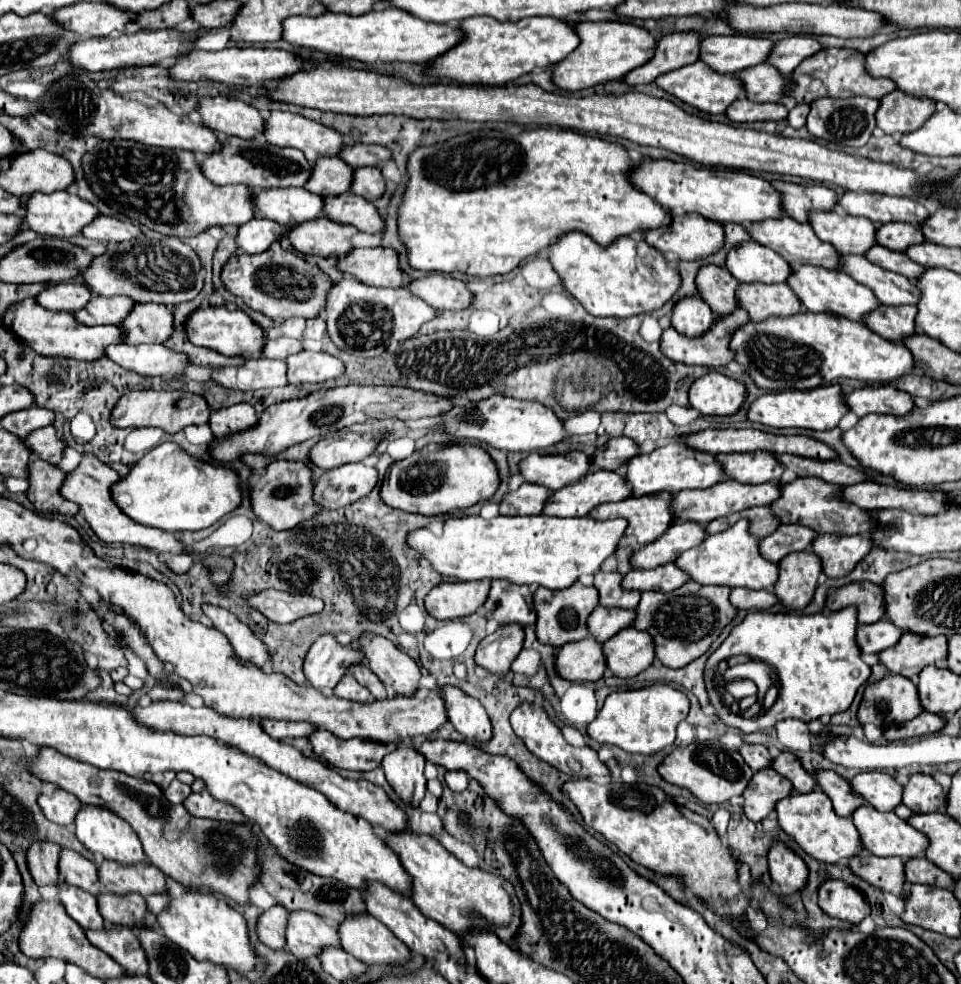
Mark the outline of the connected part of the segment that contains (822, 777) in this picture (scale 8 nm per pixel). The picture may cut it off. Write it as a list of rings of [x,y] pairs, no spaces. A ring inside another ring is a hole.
[[[819,771],[815,775],[817,785],[821,787],[821,791],[833,801],[833,809],[839,817],[851,817],[851,813],[855,813],[857,807],[865,805],[863,797],[859,797],[847,779],[843,779],[841,775],[837,775],[835,771]]]

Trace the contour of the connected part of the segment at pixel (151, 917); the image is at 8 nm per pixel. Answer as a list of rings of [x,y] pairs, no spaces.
[[[151,895],[151,897],[145,897],[145,903],[147,903],[148,909],[146,922],[152,925],[157,917],[157,913],[167,909],[169,899],[167,899],[167,895]]]

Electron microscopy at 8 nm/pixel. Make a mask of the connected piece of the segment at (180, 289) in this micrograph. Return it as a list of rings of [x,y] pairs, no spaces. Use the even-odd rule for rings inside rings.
[[[135,237],[135,241],[125,241],[117,245],[117,251],[93,257],[91,265],[81,271],[85,285],[93,295],[125,295],[137,303],[163,303],[177,305],[191,301],[203,289],[201,263],[195,251],[177,237],[149,239]]]

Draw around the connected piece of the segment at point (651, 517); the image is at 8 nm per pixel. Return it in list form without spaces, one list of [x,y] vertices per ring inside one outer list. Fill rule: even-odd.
[[[651,493],[651,497],[631,497],[619,503],[603,503],[591,511],[593,519],[615,519],[623,517],[629,521],[627,535],[635,535],[639,547],[653,543],[661,537],[671,521],[671,509],[667,509],[667,501],[671,493]]]

